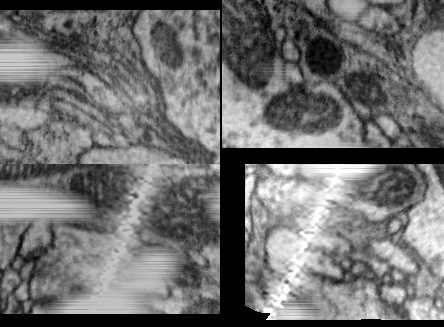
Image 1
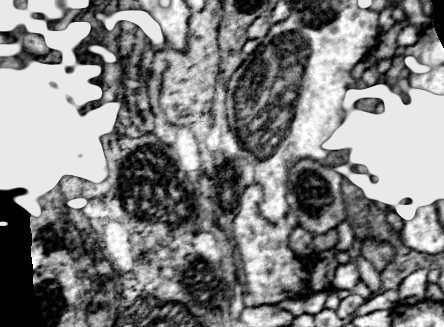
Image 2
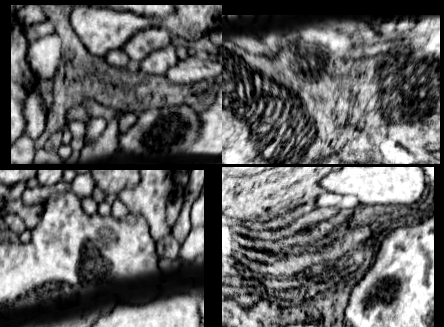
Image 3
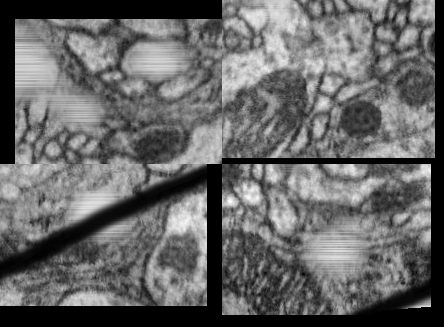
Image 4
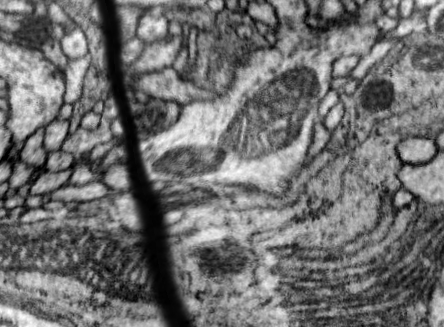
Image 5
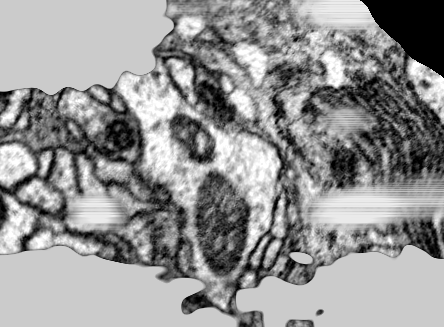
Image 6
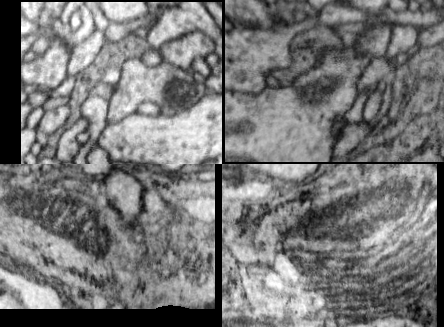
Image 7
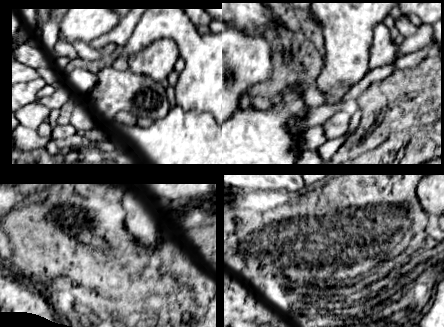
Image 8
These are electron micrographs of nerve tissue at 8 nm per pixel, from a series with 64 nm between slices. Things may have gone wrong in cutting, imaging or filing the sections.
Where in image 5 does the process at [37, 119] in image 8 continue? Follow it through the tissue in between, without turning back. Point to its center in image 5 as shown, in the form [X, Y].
[0, 174]

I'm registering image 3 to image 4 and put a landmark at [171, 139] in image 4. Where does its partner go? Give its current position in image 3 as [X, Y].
[172, 131]

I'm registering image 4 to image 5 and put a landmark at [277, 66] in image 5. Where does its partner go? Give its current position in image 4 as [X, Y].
[266, 72]

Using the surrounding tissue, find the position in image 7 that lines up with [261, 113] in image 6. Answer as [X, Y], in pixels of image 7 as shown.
[260, 196]

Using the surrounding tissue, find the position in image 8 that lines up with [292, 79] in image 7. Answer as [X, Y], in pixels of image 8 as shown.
[255, 89]

